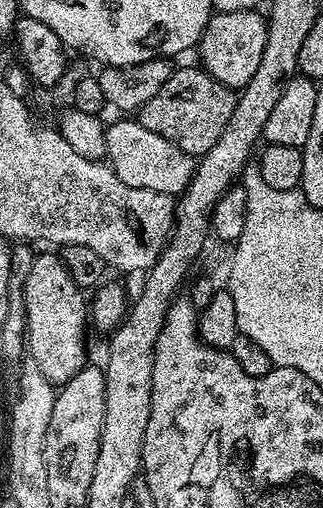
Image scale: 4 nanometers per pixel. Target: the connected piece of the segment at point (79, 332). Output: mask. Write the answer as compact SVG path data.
M39 253L34 259L32 269L26 277L26 283L22 285L22 303L26 305L26 344L28 347L29 361L40 368L40 372L52 383L61 384L72 380L76 372L87 365L86 358L86 324L88 326L88 298L84 295L83 287L72 280L68 268L62 262L61 257L55 254Z

